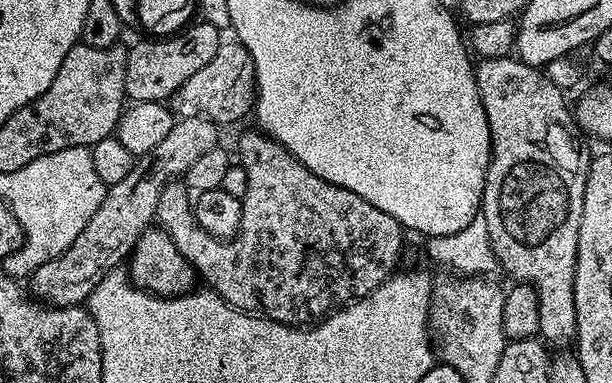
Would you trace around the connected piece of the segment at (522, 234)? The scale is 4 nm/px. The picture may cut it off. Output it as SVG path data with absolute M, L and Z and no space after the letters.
M510 55L483 58L475 65L474 71L492 135L492 160L488 163L484 179L482 201L482 218L492 243L492 255L495 263L500 263L513 276L513 281L529 284L538 294L540 336L549 345L571 345L576 339L574 270L578 254L578 226L582 226L582 202L593 153L588 153L584 145L585 137L564 97L567 96L565 89L559 88L541 69L532 68L515 55Z

